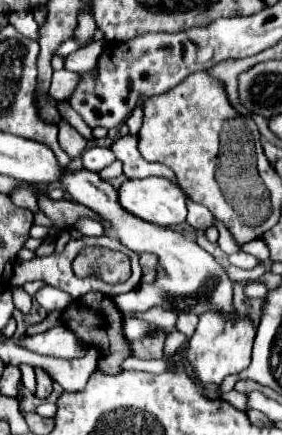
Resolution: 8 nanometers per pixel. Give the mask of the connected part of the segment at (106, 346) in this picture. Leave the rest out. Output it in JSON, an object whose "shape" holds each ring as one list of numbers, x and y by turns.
{"shape":[[86,294,70,304,64,310,66,326,86,344,98,346,102,350,102,358,98,360,98,370,106,374,120,374,120,362,128,356,128,344,122,336,122,314,114,306,114,302,104,294]]}

